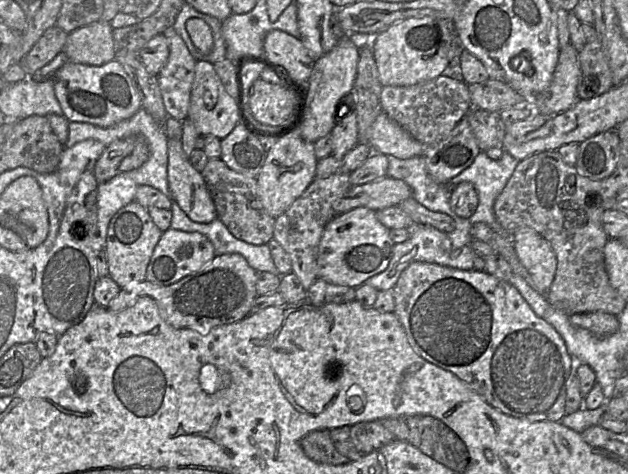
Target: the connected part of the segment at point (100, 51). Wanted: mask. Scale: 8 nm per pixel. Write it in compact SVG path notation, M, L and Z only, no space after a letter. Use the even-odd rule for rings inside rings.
M96 21L67 33L63 48L67 61L101 66L115 59L115 41L110 23Z

